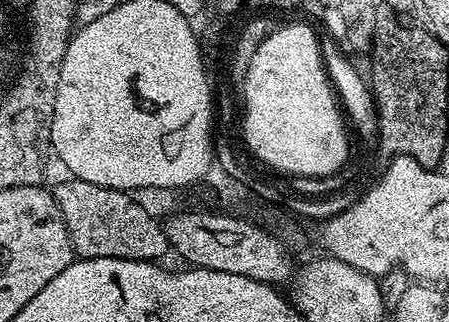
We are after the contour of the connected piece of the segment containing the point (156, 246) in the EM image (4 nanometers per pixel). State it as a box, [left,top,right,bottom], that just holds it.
[52,177,171,262]

